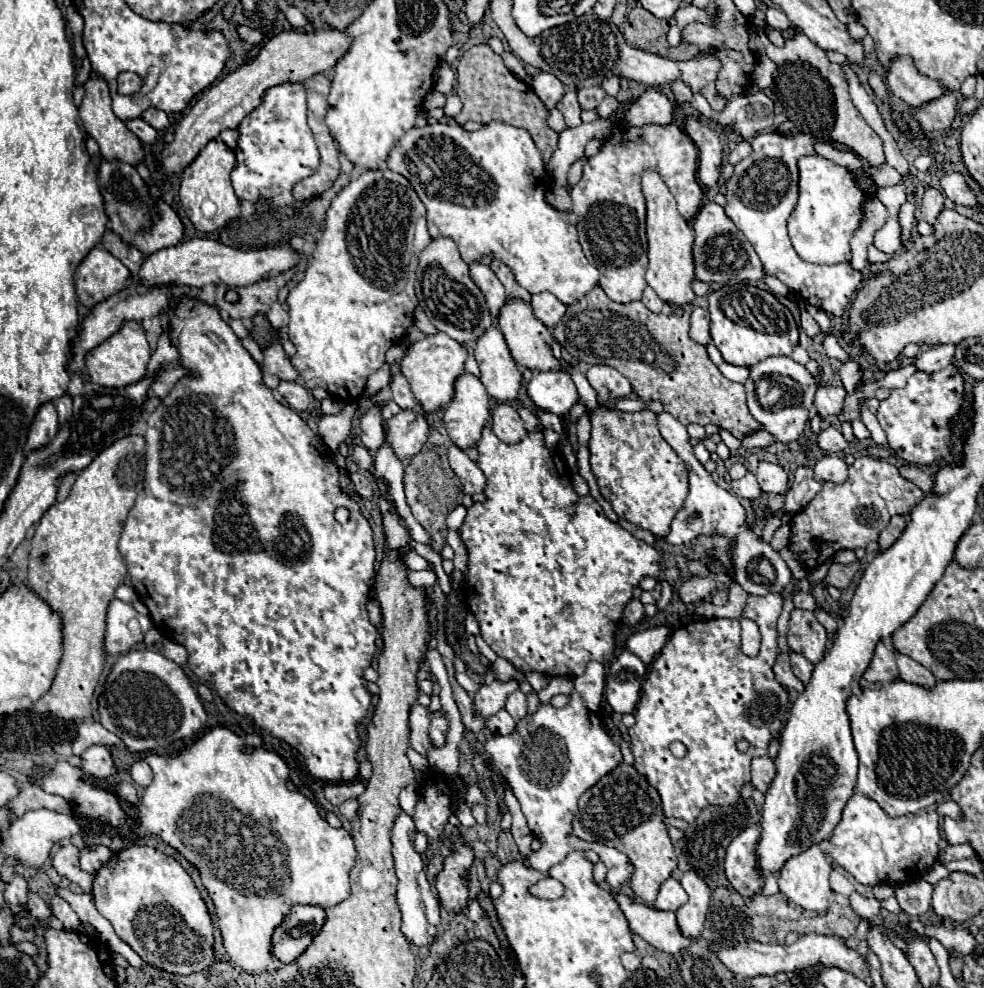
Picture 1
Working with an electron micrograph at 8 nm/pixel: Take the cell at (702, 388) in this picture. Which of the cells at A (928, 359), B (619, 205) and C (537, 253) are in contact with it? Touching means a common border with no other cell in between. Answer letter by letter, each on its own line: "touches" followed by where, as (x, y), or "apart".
A: apart
B: touches (612, 299)
C: touches (583, 296)

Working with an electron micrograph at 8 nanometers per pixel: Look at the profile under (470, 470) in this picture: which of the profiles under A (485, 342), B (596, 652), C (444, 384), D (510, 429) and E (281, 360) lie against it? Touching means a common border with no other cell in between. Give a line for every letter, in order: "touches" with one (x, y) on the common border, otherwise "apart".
A: apart
B: touches (483, 475)
C: apart
D: apart
E: apart

